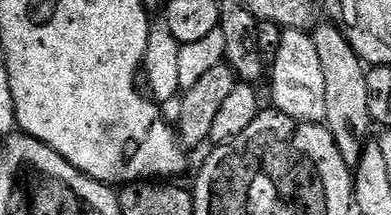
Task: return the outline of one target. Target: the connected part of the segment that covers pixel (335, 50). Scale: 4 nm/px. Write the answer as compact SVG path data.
M317 23L310 32L314 50L318 50L322 78L326 81L326 118L323 123L334 138L342 158L348 165L355 166L364 157L364 145L370 140L368 128L373 127L370 101L366 99L366 65L335 24L323 23Z

